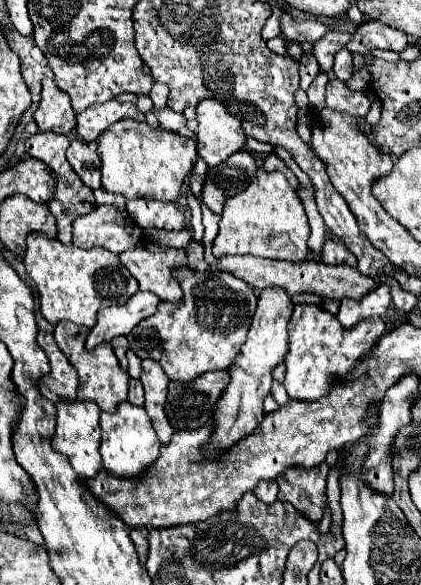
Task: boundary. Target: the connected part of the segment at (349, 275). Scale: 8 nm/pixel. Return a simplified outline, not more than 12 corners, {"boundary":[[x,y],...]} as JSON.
{"boundary":[[190,241],[196,271],[222,269],[266,289],[326,299],[362,299],[380,281],[348,265],[272,261],[252,255],[204,261]]}

